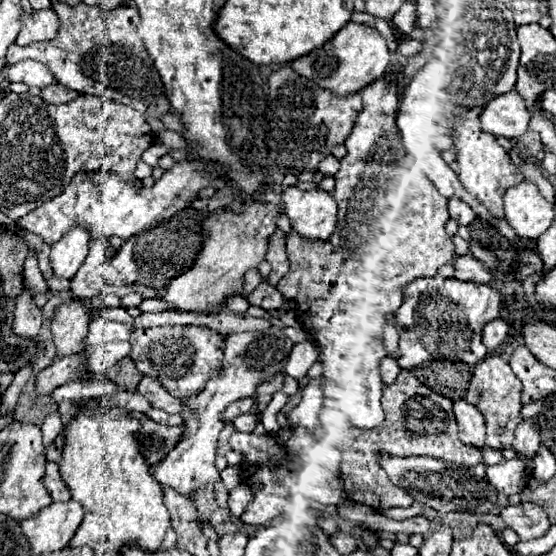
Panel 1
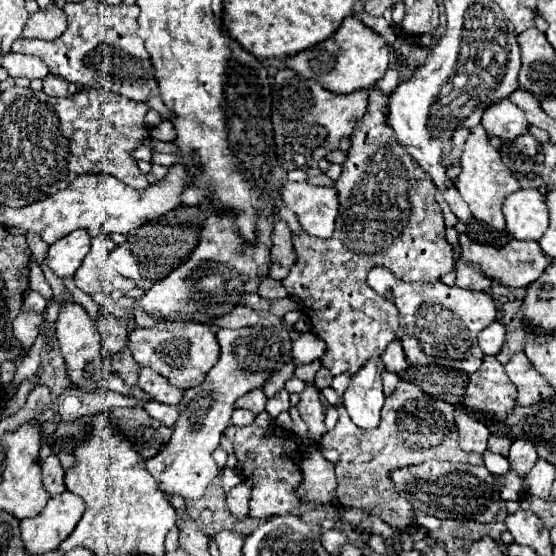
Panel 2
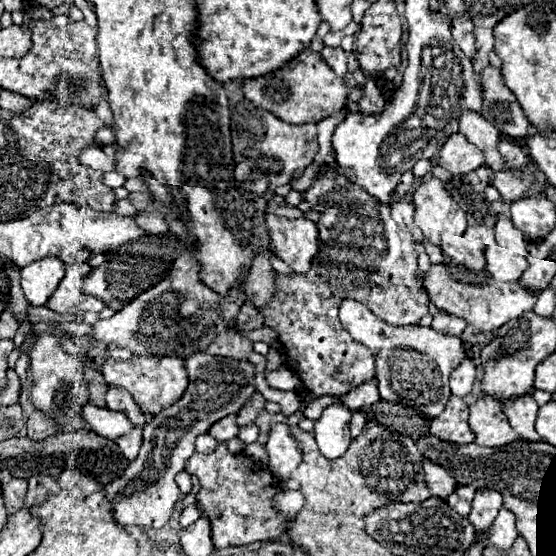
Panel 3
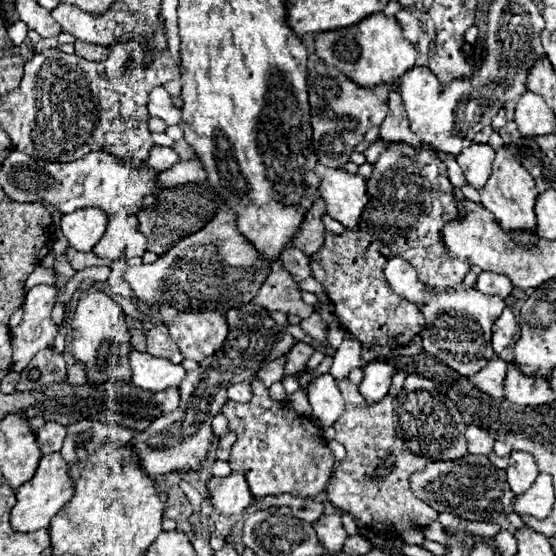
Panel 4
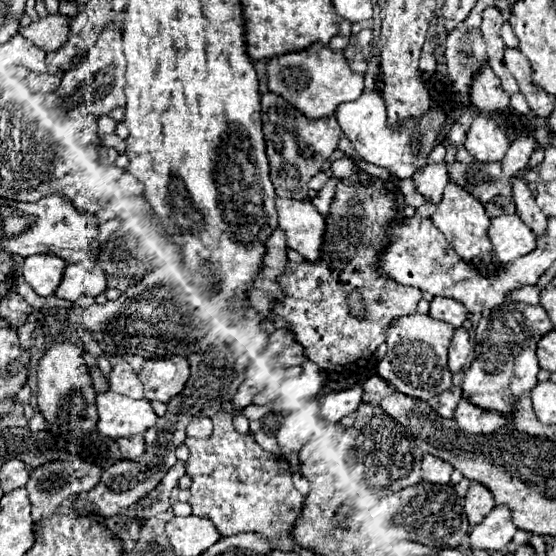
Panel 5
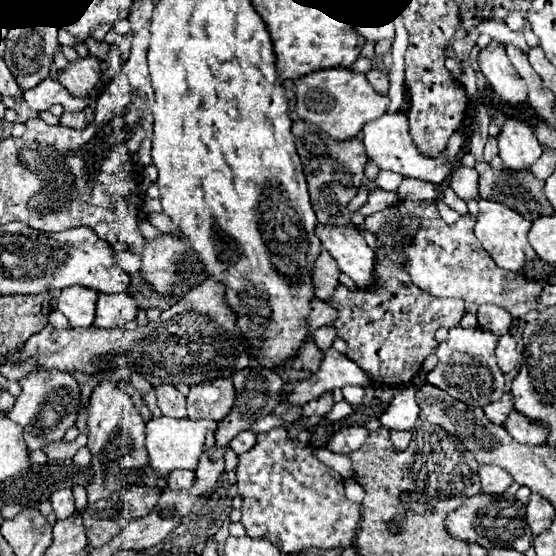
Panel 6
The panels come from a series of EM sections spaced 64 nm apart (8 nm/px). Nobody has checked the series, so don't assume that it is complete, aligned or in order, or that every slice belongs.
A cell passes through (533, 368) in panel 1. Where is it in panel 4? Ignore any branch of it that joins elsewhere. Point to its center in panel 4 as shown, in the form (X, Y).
(521, 390)

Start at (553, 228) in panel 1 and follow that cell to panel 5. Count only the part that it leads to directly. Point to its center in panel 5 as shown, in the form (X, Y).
(528, 210)

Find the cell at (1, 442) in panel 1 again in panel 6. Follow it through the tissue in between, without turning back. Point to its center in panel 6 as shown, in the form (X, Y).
(30, 534)

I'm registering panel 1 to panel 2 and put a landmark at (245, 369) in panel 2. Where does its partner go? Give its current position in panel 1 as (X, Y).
(243, 374)

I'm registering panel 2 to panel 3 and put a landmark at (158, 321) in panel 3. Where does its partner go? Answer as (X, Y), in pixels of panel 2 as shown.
(185, 294)

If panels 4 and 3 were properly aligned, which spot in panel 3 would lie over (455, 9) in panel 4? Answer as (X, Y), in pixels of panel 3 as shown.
(379, 48)

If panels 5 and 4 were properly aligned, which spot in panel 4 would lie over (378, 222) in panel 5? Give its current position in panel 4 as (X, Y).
(424, 196)

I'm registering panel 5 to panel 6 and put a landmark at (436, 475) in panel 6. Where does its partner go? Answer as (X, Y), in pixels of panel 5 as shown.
(377, 463)

